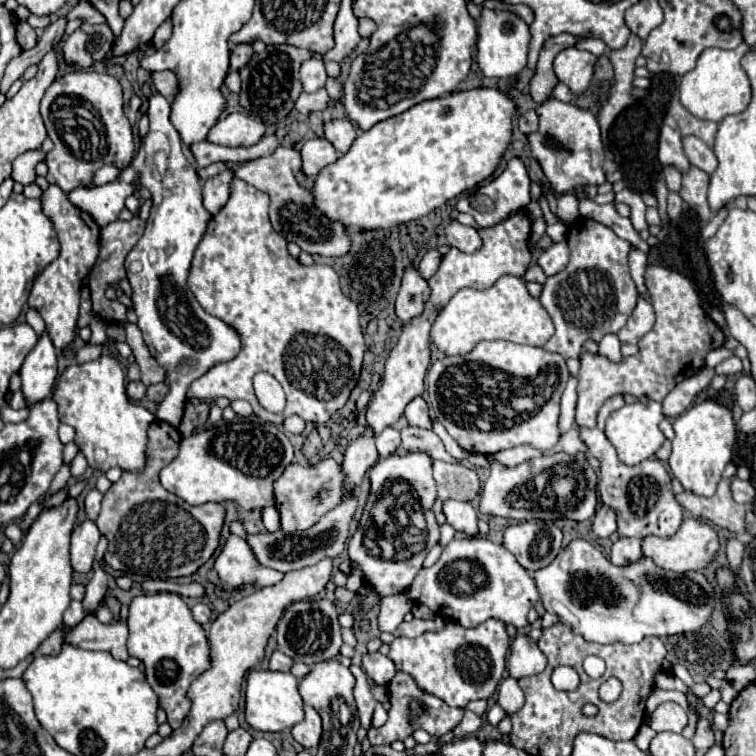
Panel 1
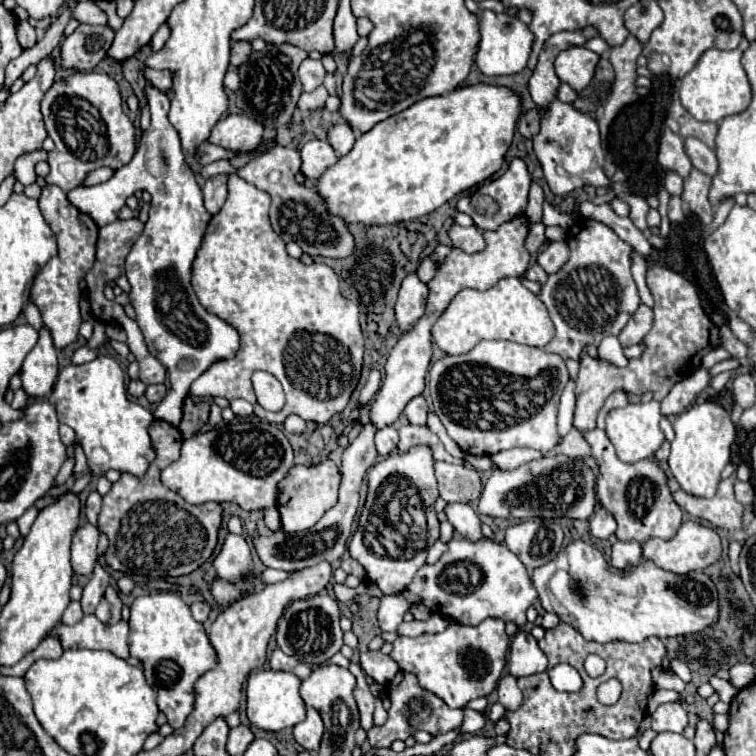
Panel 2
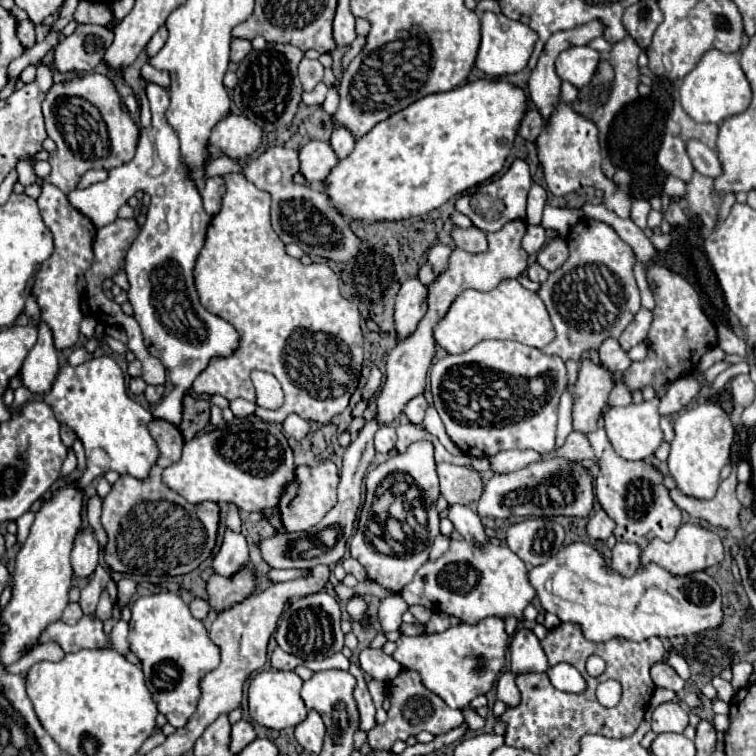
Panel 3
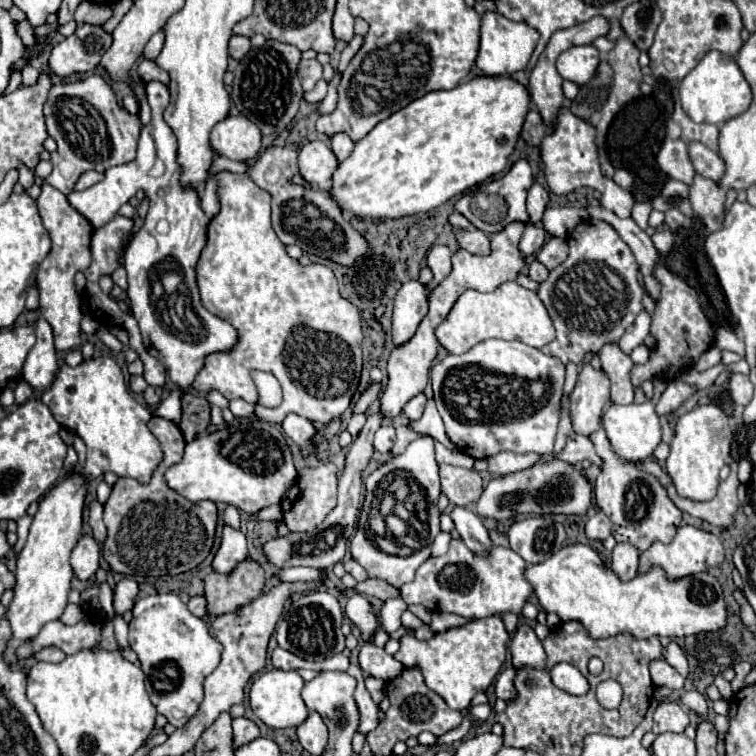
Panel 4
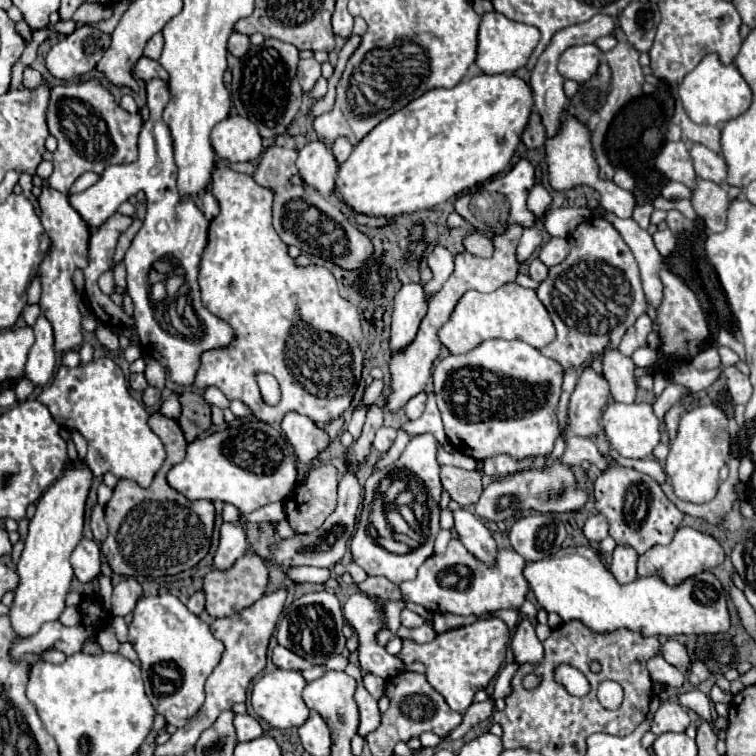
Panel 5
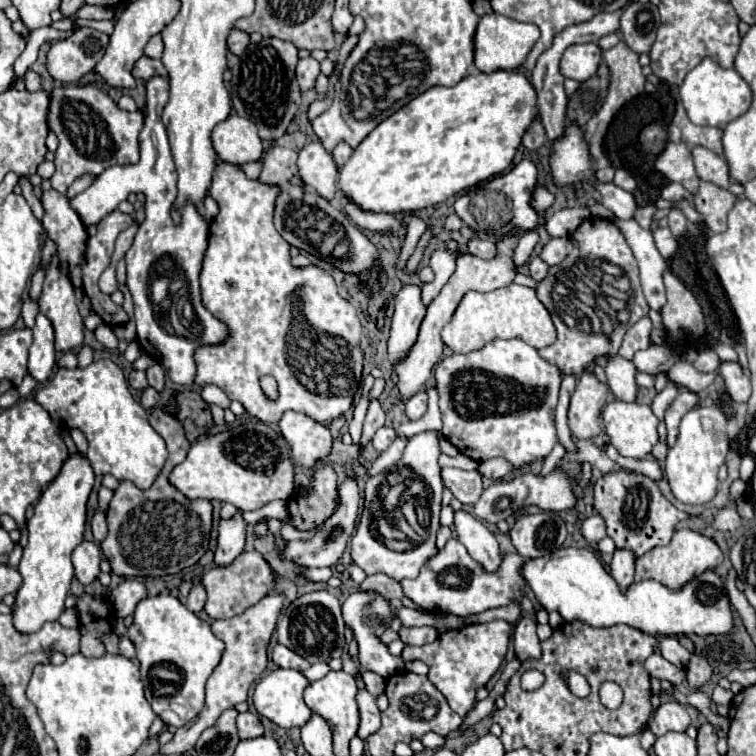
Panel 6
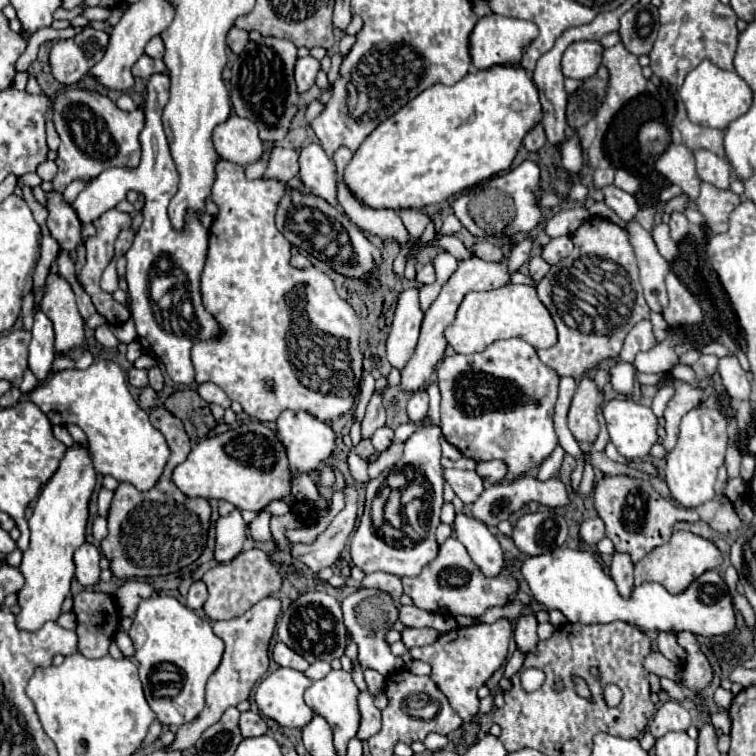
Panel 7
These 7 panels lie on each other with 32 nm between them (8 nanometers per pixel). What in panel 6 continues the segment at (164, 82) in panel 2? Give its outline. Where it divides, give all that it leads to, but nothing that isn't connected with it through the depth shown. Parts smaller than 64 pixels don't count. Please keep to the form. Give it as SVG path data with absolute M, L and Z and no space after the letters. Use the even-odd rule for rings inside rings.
M142 56L138 60L138 64L134 64L132 68L132 76L134 78L142 78L142 80L150 80L152 76L166 76L166 70L164 66L160 64L160 60L154 60L154 58L148 58L148 56Z

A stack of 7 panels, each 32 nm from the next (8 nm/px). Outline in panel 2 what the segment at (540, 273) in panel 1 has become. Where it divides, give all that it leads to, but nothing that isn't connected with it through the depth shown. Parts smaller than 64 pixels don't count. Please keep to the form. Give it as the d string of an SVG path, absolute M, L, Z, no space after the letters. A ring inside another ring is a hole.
M532 264L532 266L528 268L528 272L526 272L526 278L528 278L528 280L534 280L534 282L544 284L544 282L546 282L546 278L548 278L548 274L544 272L544 268L542 268L540 264Z

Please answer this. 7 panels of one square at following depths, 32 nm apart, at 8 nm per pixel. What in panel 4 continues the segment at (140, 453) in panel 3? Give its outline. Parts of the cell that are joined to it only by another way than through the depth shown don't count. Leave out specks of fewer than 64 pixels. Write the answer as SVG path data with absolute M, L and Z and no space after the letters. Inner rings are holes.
M106 356L100 358L92 358L88 362L82 362L76 368L70 366L60 366L52 386L48 390L42 392L40 400L50 408L50 412L54 414L56 422L72 432L76 432L88 448L86 454L86 464L84 464L84 472L88 476L88 480L102 476L104 472L114 472L120 478L134 478L140 484L148 484L154 470L158 468L158 464L164 458L162 446L158 442L158 438L148 430L148 420L150 420L150 410L146 410L144 406L140 406L128 392L126 388L126 380L124 374L120 370L120 366Z

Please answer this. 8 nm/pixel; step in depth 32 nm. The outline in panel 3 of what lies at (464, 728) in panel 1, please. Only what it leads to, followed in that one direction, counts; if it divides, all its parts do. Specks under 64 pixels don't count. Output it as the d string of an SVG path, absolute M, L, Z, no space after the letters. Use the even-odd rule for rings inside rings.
M466 708L464 710L464 718L466 718L466 724L470 730L478 730L484 726L484 718L480 718L472 708Z

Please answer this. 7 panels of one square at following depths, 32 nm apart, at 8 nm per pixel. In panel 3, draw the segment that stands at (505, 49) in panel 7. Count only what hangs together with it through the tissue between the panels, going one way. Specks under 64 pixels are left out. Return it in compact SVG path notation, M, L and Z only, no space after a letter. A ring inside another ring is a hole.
M484 12L484 16L482 16L482 40L480 40L480 50L476 56L476 66L486 76L506 76L506 74L520 72L526 68L536 40L538 40L538 34L530 26L526 26L518 20L510 20L504 14Z

